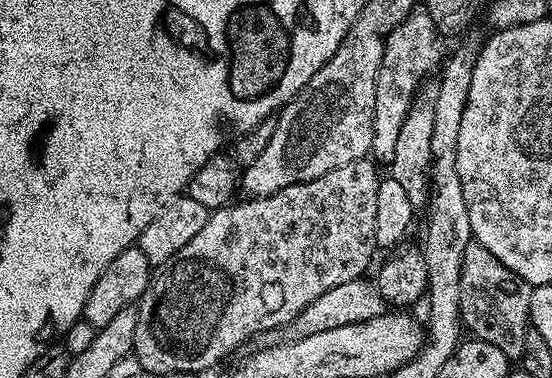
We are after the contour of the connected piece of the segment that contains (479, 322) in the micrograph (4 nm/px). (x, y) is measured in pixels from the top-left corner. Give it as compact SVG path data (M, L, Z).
M476 242L469 243L467 248L464 250L463 254L463 269L460 273L460 314L462 325L469 331L469 329L474 333L472 334L478 341L483 341L485 343L493 344L495 347L502 349L503 354L507 355L510 360L520 359L521 354L524 352L524 342L525 334L529 327L529 314L530 314L530 300L531 300L531 290L532 286L529 282L525 282L517 273L511 272L509 268L497 257L492 256L491 252L487 251L487 248L483 248L482 245L477 244Z

